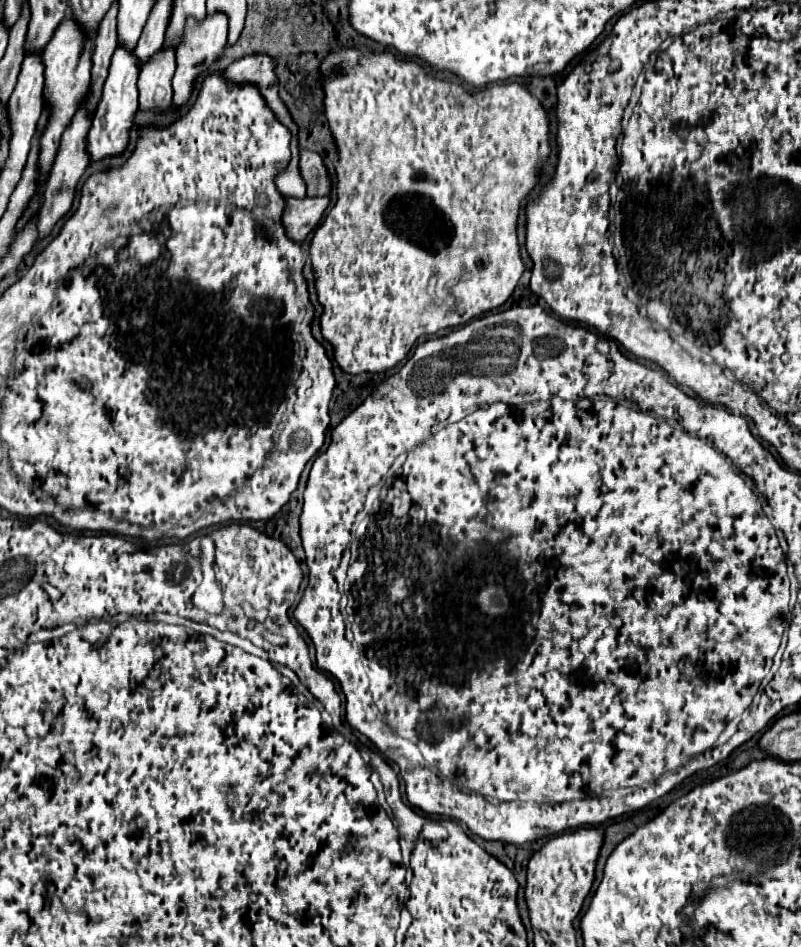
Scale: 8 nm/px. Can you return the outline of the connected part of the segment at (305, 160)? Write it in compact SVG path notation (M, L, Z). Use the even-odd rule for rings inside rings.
M300 151L300 175L306 181L308 197L324 197L330 195L330 177L324 169L322 157L314 151Z

